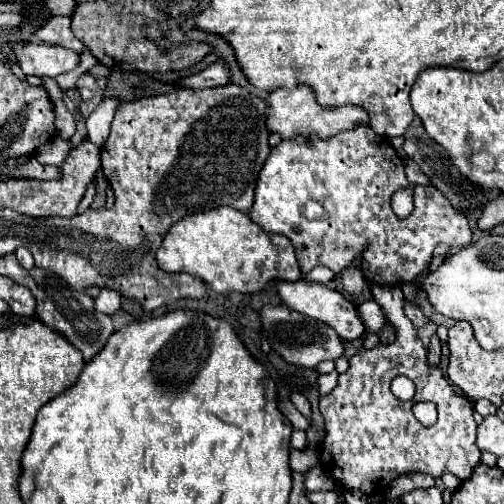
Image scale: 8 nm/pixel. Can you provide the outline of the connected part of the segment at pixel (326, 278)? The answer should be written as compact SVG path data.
M319 265L319 267L315 267L311 273L307 273L303 279L305 279L305 281L311 281L311 283L329 283L329 281L335 279L335 275L337 275L337 273L333 273L331 269Z

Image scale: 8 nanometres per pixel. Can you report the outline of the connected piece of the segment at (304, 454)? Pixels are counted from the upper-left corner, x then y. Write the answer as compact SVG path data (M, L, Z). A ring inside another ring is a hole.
M309 445L305 451L291 449L291 457L289 457L289 467L291 467L291 471L305 473L309 467L313 467L313 465L317 465L317 463L319 463L317 447Z

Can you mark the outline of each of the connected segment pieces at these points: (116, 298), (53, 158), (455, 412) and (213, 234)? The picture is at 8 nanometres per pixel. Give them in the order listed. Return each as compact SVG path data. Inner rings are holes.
M101 289L99 297L95 299L97 311L103 311L103 313L119 311L119 305L121 305L121 295L117 291L111 291L111 289Z
M55 137L35 151L35 159L43 165L61 165L69 155L69 151L71 151L69 141Z
M373 285L373 299L385 313L387 323L393 325L395 341L379 343L373 349L361 349L359 353L349 357L347 373L339 375L337 387L329 395L321 397L319 411L325 419L325 437L321 443L321 465L329 471L329 475L333 475L333 479L341 487L349 491L361 491L365 495L371 495L379 483L389 481L395 475L403 475L409 471L421 471L433 477L441 477L443 473L449 471L457 475L461 481L465 481L481 459L481 451L475 445L477 423L473 421L473 405L451 389L451 385L443 377L441 367L429 365L427 347L417 337L417 327L403 313L405 297L401 291L401 285ZM397 375L405 375L415 383L415 397L411 401L401 401L391 393L389 387ZM419 401L433 401L437 405L439 419L435 425L423 427L415 419L411 407Z
M217 207L193 213L181 219L167 233L163 247L157 251L159 267L167 273L185 271L201 277L215 293L255 293L273 279L297 281L302 278L295 249L283 235L267 233L249 219L247 213L233 207Z

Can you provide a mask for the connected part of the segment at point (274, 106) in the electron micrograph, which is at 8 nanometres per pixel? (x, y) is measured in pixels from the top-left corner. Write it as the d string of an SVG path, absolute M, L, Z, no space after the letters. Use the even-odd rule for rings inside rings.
M297 85L293 89L275 89L269 93L269 97L265 101L269 103L269 115L265 117L265 123L271 133L279 133L281 139L285 139L285 141L295 139L297 135L303 135L303 137L317 135L319 139L329 139L329 137L333 137L341 131L353 129L357 125L367 125L367 121L369 121L369 115L361 107L349 105L349 107L325 109L325 107L317 105L315 95L307 85Z

